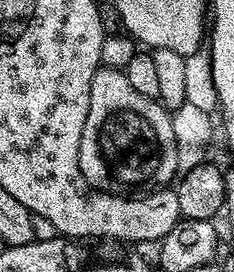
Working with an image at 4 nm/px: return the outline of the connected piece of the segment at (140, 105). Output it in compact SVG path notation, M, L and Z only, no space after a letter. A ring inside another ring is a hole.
M97 68L90 82L90 110L86 114L80 139L80 169L88 185L100 192L117 194L143 194L171 185L177 179L178 153L172 115L159 99L151 100L146 98L146 94L138 94L121 69Z

